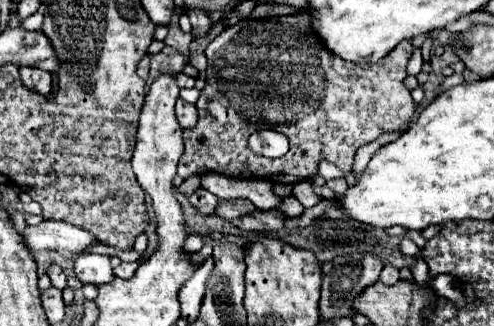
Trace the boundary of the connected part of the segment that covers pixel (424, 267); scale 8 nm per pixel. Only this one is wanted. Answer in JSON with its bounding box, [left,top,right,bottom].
[410,260,428,282]

